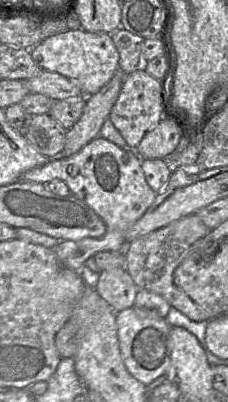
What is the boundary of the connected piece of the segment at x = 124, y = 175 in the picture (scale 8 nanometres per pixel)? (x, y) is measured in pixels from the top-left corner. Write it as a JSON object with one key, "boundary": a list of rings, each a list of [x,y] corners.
{"boundary":[[[98,137],[70,157],[56,157],[26,171],[21,181],[46,184],[54,179],[64,181],[75,197],[86,203],[106,224],[106,233],[99,238],[59,241],[53,248],[61,264],[79,272],[85,261],[102,251],[124,251],[126,232],[153,204],[156,192],[148,185],[141,167],[142,159],[134,149],[122,149]]]}

